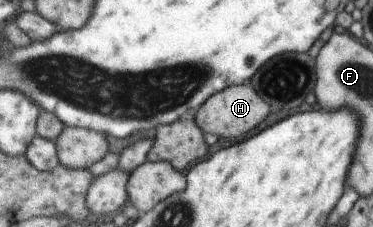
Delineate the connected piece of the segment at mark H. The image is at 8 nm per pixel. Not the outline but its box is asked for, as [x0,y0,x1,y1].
[196,83,269,139]

